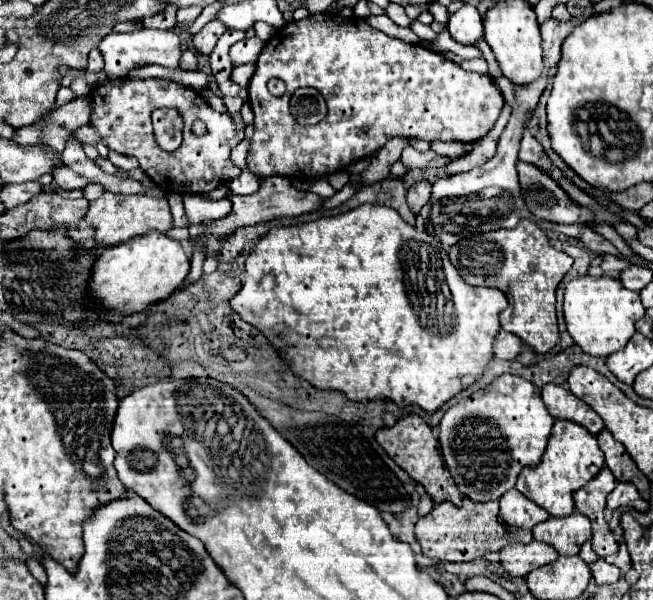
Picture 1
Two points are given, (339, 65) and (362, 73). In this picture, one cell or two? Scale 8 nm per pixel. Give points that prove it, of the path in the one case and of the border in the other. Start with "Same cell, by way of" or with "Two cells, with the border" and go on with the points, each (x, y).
Same cell, by way of (350, 56), (357, 61)

